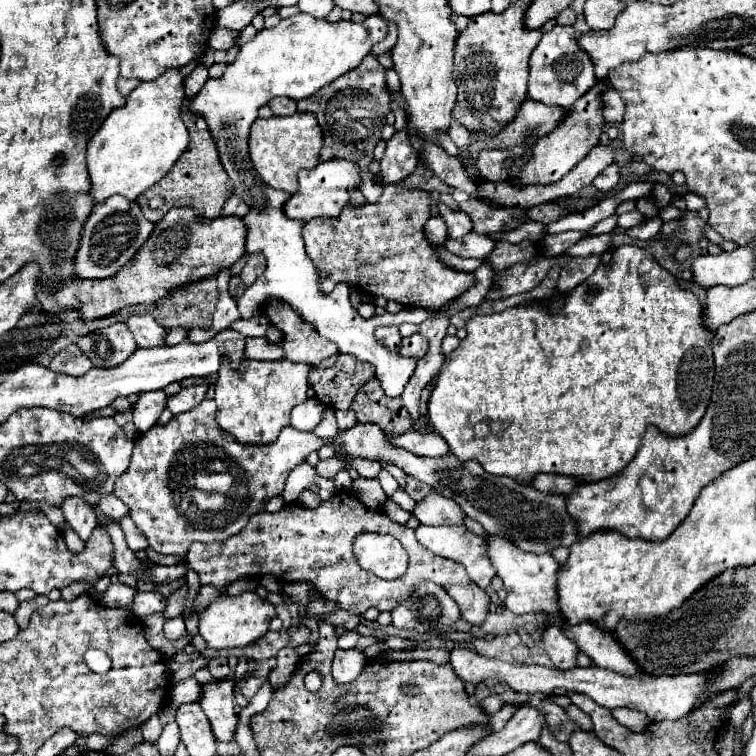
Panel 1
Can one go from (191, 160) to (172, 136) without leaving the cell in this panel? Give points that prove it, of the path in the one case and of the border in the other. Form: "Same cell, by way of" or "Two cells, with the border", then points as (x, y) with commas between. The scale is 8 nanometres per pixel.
Two cells, with the border (167, 174), (189, 145), (189, 131), (182, 119), (182, 111)

